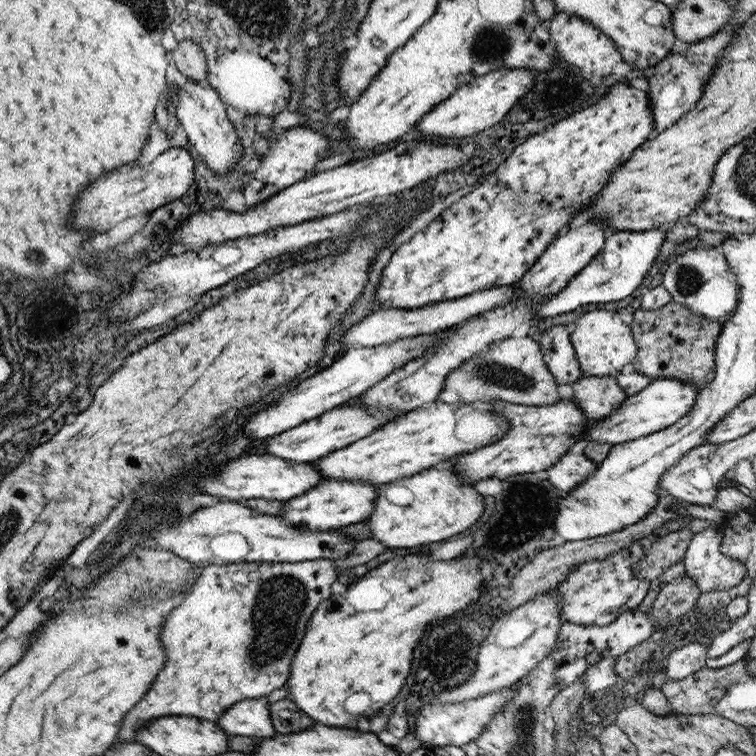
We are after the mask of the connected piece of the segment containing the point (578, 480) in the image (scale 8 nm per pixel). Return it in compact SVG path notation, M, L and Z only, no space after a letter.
M580 450L567 452L551 468L548 468L548 482L564 492L574 490L576 486L586 481L586 478L597 468L598 464L591 462L582 455Z

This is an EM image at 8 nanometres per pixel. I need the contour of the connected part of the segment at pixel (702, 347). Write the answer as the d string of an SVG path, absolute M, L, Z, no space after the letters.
M668 301L663 308L638 310L633 314L634 320L629 322L631 333L636 341L638 352L632 360L636 373L644 374L651 380L660 378L676 378L692 384L699 393L711 380L714 373L714 356L716 340L720 334L721 324L696 316L689 309Z

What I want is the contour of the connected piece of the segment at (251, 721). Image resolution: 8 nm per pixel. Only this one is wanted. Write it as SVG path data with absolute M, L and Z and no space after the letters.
M266 697L237 702L214 724L232 736L270 737L276 733L270 718L270 705Z

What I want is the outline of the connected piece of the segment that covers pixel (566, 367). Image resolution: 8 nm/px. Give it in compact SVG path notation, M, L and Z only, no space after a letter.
M548 325L538 344L542 346L544 362L558 385L570 384L585 375L579 367L566 325Z

